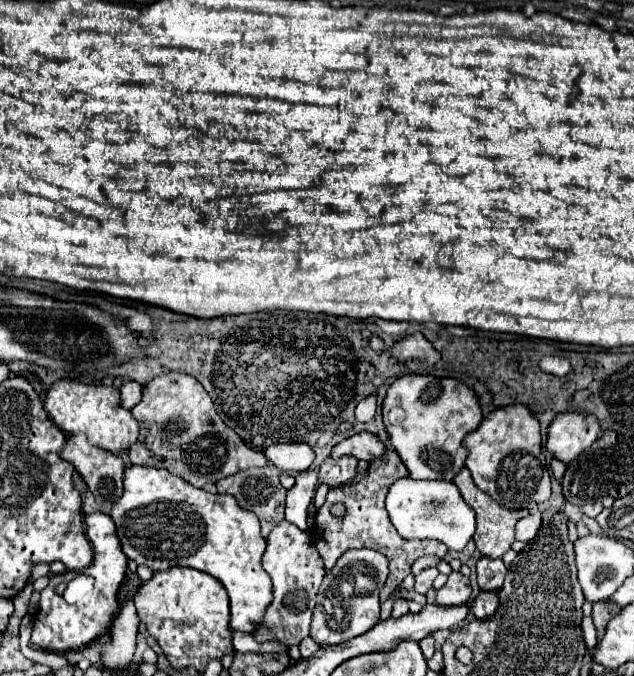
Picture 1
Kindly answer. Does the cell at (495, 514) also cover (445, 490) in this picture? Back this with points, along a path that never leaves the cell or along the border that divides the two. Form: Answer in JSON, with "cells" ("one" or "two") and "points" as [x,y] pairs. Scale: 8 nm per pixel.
{"cells":"two","points":[[453,480],[453,483],[459,488],[465,503],[476,513],[476,531],[473,535],[473,540]]}

